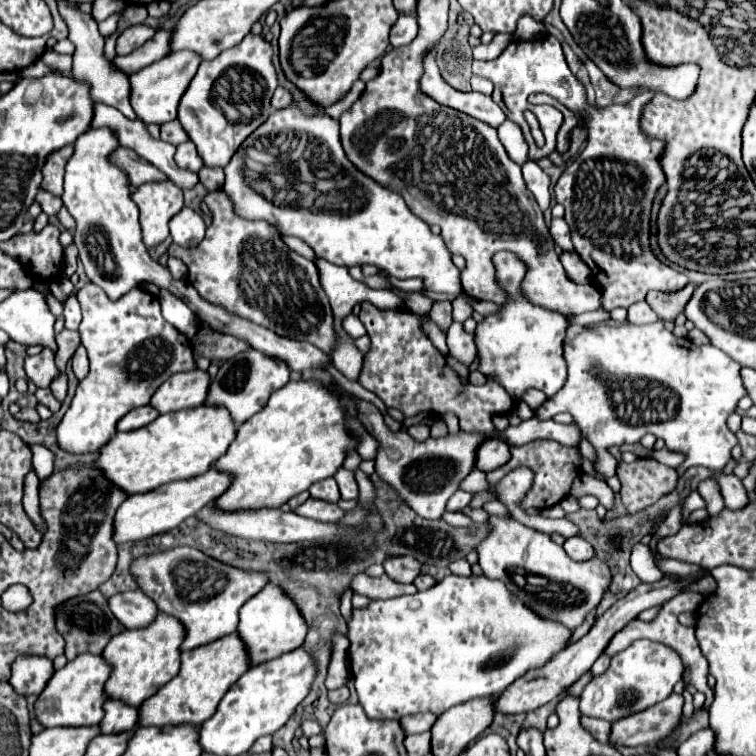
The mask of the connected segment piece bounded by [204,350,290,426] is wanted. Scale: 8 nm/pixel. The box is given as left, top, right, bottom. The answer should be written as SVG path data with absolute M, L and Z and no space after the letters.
M248 350L244 354L238 354L232 360L226 360L220 366L218 374L214 376L214 380L208 388L208 396L206 396L204 404L228 408L232 420L240 426L242 422L246 422L248 418L252 418L256 412L260 412L264 408L270 394L274 390L282 388L288 382L288 376L290 376L290 370L280 360L268 358L268 356L260 354L258 350Z

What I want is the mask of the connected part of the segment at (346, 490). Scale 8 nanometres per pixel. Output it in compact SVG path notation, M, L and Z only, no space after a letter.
M338 468L338 472L334 474L334 480L340 488L342 500L356 500L358 498L358 484L354 480L354 474L346 468Z

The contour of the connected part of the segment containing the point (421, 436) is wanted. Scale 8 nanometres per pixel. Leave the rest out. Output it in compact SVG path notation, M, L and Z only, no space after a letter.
M414 424L410 428L406 428L406 432L416 438L416 440L426 440L430 436L430 426L428 424Z

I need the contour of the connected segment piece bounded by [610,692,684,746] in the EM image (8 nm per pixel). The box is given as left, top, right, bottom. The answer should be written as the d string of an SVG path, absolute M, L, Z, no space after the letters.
M672 692L664 702L658 702L656 706L650 706L640 714L632 714L612 724L610 740L620 746L654 744L674 732L674 728L682 720L682 706L684 696Z

